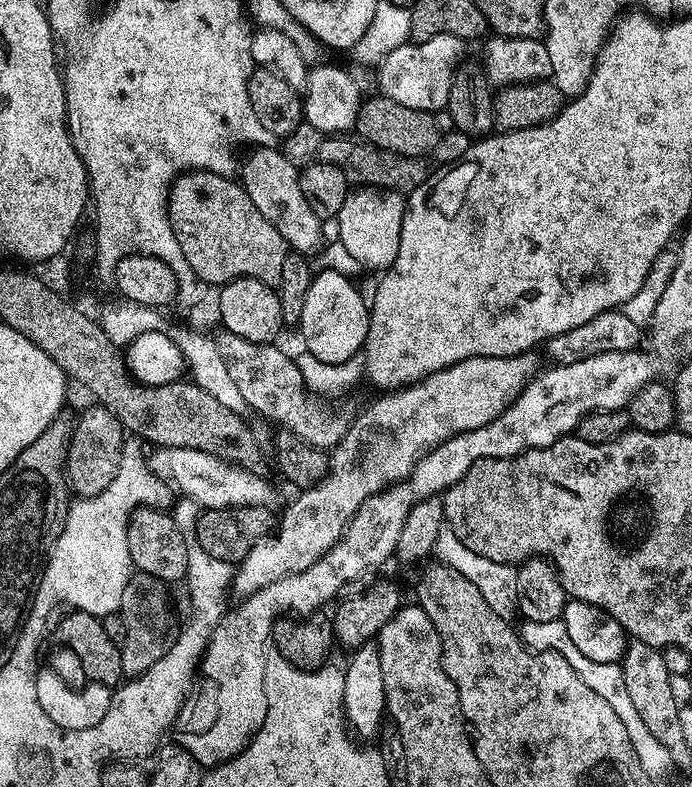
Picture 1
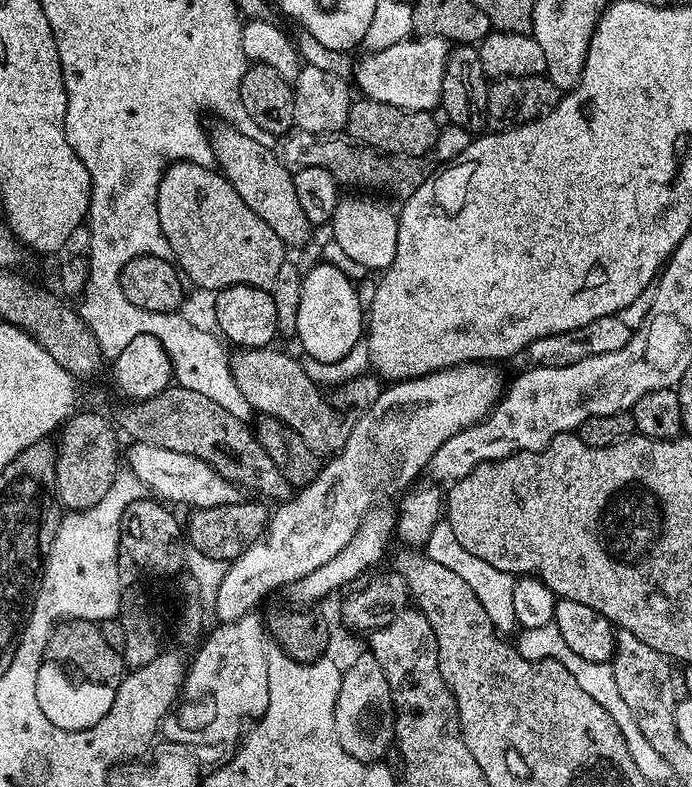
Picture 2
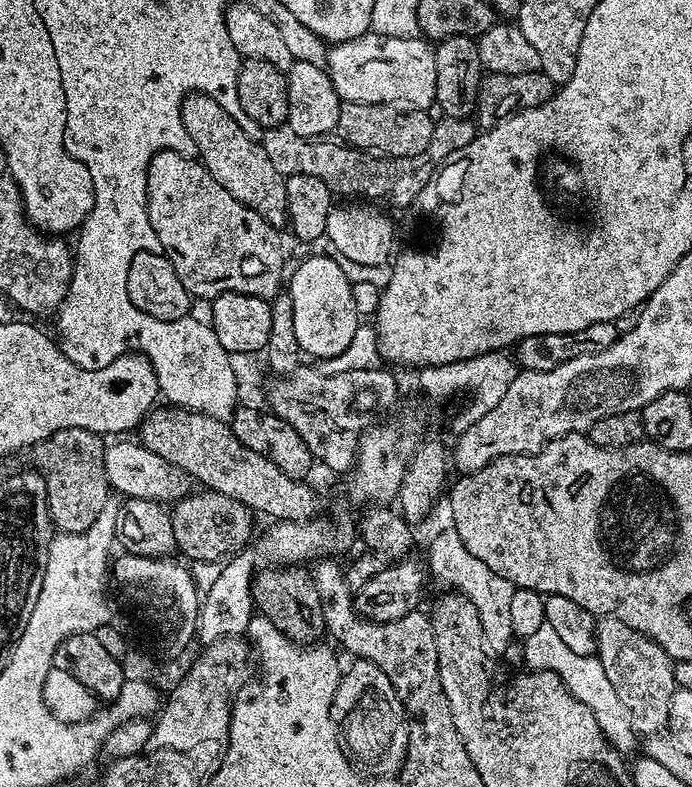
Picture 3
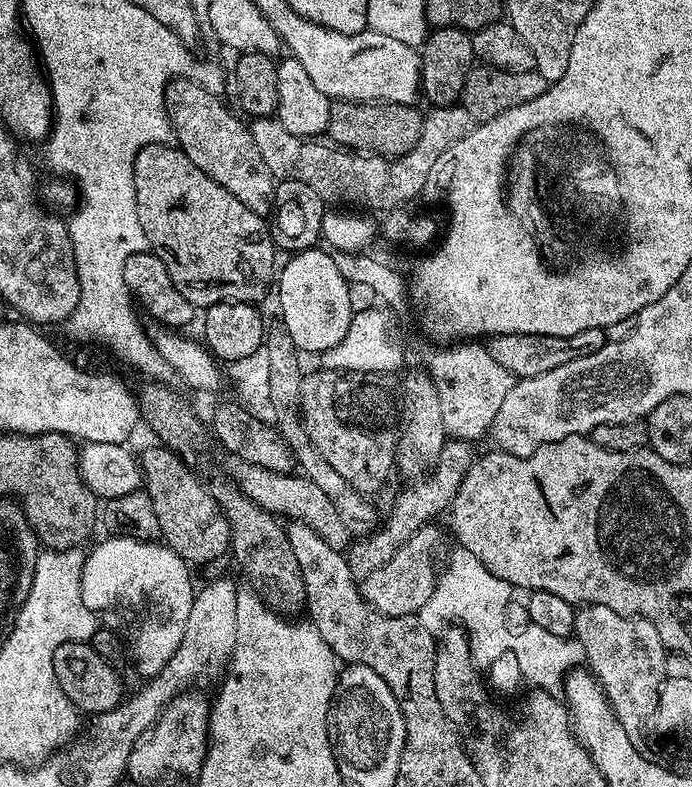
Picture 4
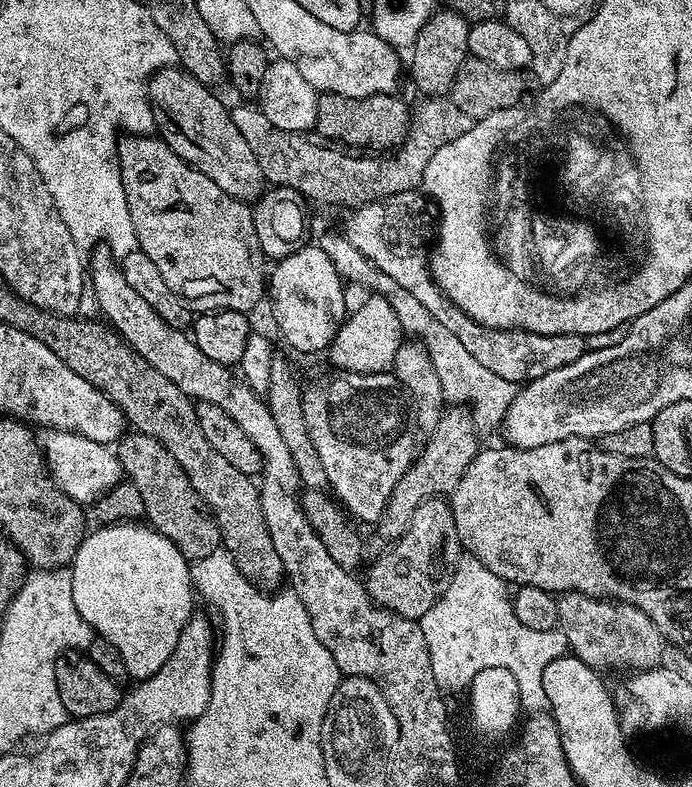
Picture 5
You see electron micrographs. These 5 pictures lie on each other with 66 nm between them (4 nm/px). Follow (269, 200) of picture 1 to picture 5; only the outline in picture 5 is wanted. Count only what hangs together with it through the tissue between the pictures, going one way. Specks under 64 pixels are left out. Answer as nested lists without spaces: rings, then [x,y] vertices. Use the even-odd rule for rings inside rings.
[[[179,66],[160,68],[148,80],[148,101],[154,110],[155,131],[185,162],[194,165],[214,186],[236,200],[255,202],[264,195],[266,181],[246,138],[238,134],[231,111],[209,85],[198,82]]]

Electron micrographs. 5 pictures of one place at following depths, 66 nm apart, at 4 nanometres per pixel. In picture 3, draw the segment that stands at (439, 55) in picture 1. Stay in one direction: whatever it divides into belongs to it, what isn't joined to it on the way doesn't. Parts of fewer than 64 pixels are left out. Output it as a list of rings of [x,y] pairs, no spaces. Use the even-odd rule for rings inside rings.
[[[369,30],[364,36],[331,45],[326,71],[341,101],[349,104],[406,104],[431,109],[436,103],[436,50],[427,39],[390,38]]]

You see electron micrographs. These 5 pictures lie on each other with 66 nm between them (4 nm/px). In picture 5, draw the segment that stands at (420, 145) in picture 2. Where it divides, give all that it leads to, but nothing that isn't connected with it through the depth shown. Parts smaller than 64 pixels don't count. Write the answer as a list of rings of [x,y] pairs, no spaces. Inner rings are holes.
[[[325,92],[318,102],[315,131],[321,132],[325,137],[320,136],[325,141],[347,146],[352,150],[371,150],[380,154],[386,150],[383,148],[399,149],[407,137],[408,127],[411,126],[412,113],[410,104],[398,97],[396,94],[378,94],[370,98],[346,98],[342,94]]]

